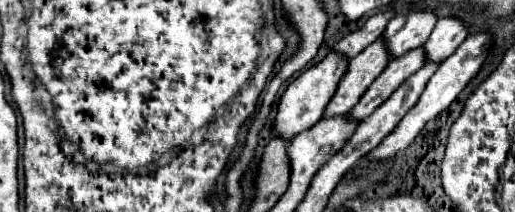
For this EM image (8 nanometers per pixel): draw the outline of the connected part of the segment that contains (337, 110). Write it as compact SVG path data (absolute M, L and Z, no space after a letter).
M377 39L373 45L365 47L361 55L357 55L353 61L349 61L345 75L341 77L335 95L331 97L329 105L325 107L325 113L321 119L335 117L341 113L349 113L353 105L361 99L361 95L367 91L367 87L377 79L377 75L387 67L385 65L385 45L381 45L381 39Z

